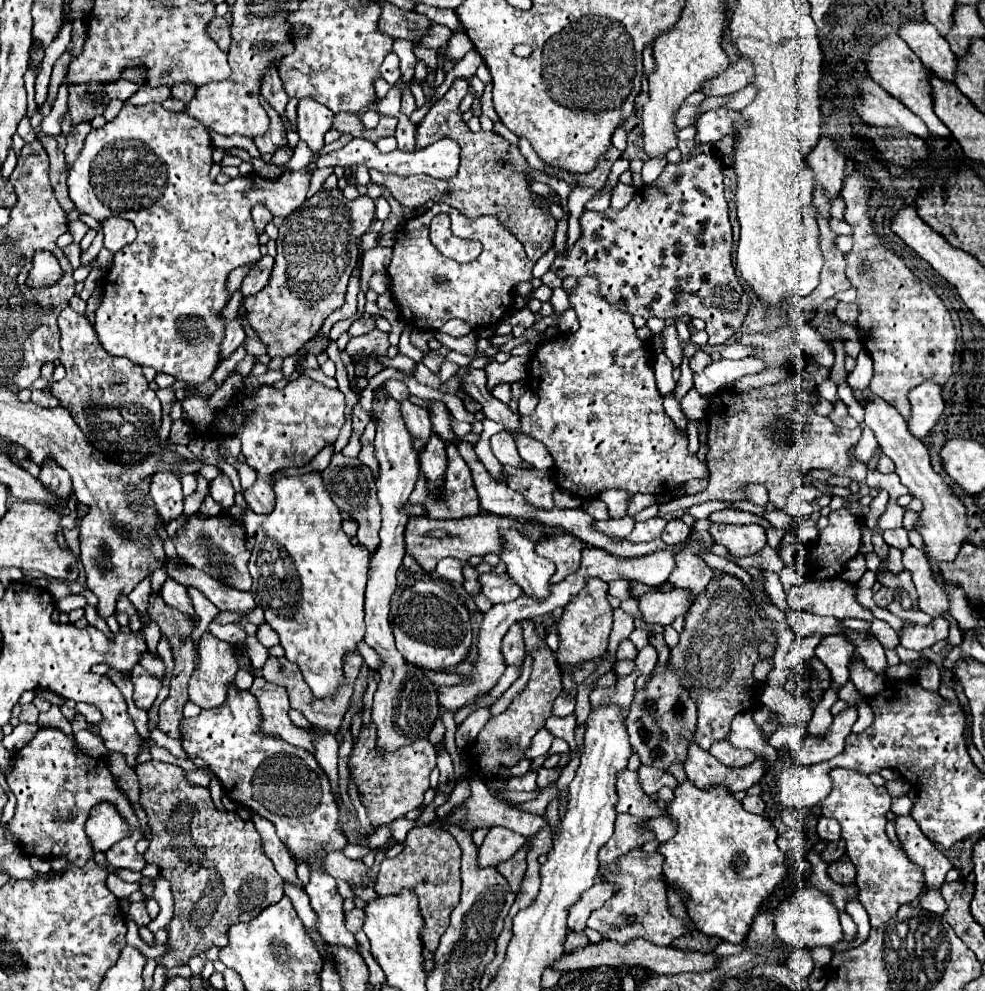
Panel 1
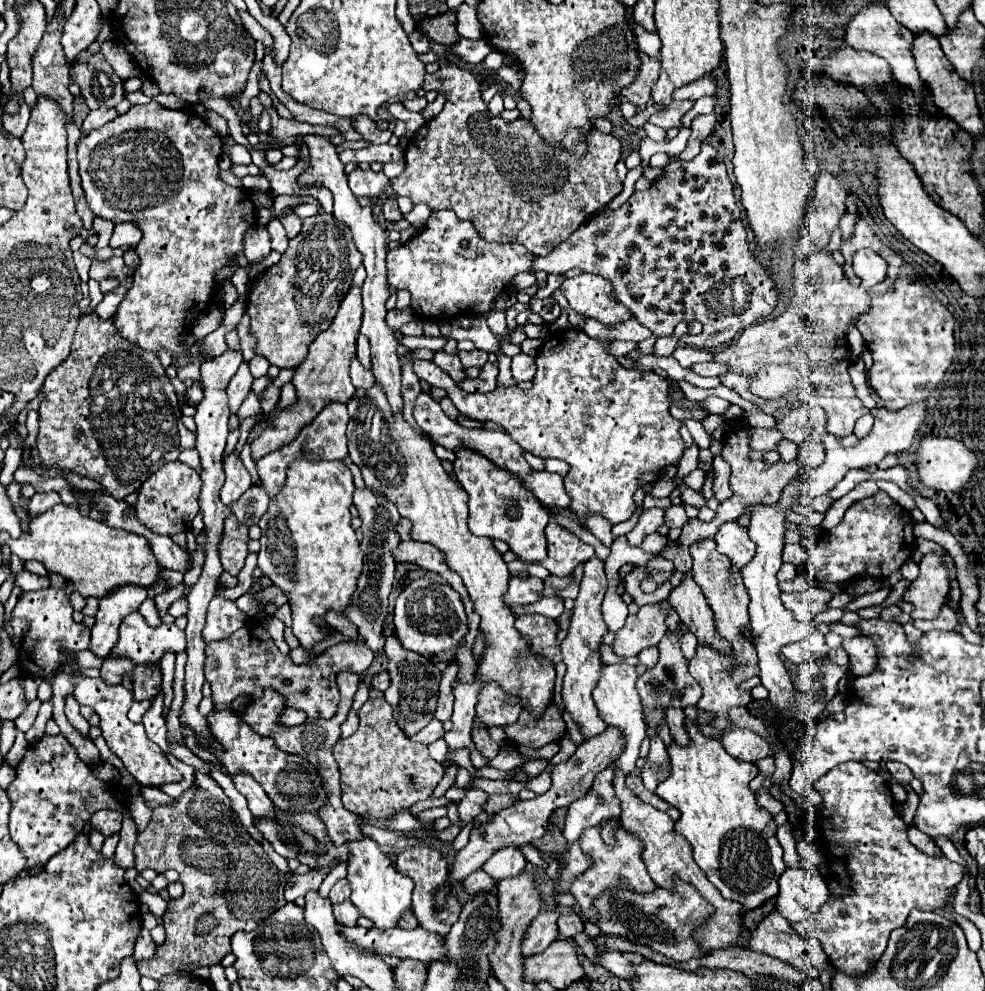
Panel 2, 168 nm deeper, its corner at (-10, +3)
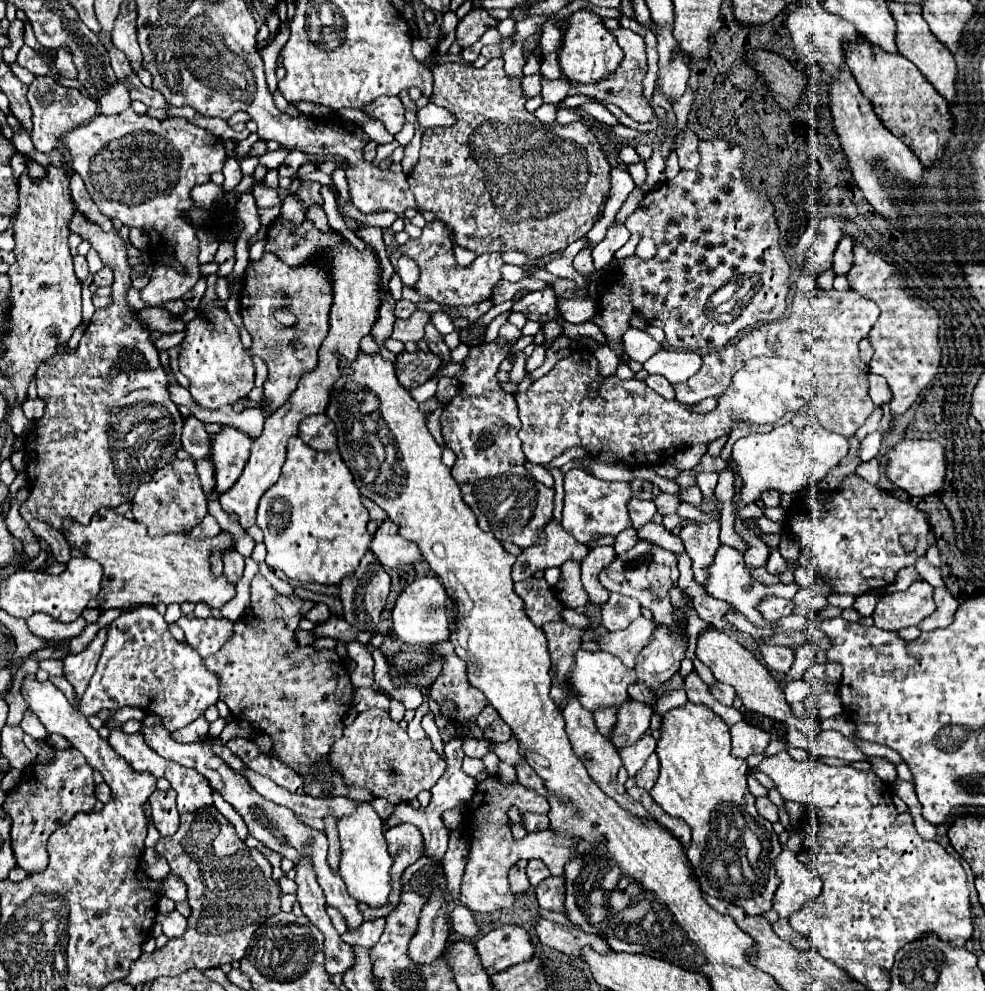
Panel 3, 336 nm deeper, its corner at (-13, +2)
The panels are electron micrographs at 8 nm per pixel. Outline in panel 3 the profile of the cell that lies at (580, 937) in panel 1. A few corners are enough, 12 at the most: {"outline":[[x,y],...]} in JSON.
{"outline":[[547,877],[537,885],[543,909],[561,911],[565,901],[563,881]]}

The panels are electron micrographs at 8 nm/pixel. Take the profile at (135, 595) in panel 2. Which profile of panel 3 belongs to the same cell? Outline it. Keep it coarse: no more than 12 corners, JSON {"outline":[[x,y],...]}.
{"outline":[[105,629],[77,655],[67,655],[65,679],[79,701],[93,677]]}

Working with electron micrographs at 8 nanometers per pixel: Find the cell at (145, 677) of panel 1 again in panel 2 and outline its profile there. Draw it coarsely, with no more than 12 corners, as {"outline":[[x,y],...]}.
{"outline":[[136,700],[128,712],[134,722],[142,722],[152,700]]}

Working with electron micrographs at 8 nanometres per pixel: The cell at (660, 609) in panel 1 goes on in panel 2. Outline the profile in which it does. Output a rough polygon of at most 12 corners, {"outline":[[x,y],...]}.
{"outline":[[668,600],[646,604],[616,634],[614,652],[636,656],[658,646],[674,610]]}

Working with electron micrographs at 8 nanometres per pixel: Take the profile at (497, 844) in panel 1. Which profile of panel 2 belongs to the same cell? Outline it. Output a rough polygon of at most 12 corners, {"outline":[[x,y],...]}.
{"outline":[[502,848],[482,870],[494,880],[526,868],[520,848]]}

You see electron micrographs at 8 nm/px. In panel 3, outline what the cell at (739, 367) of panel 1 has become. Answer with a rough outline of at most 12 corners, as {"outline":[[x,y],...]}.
{"outline":[[659,349],[643,363],[647,373],[683,383],[701,367],[693,351]]}

